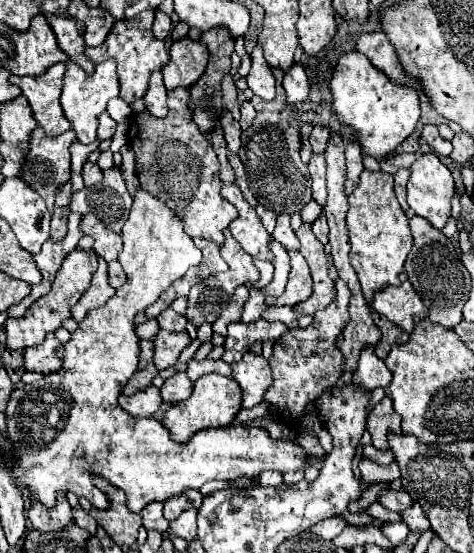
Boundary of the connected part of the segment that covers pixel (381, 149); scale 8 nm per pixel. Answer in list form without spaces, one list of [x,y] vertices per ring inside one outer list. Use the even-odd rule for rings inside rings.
[[[347,52],[339,58],[329,88],[333,94],[333,112],[345,124],[355,128],[363,152],[375,156],[377,160],[391,154],[415,130],[421,116],[419,92],[415,92],[411,86],[391,82],[361,52]]]

